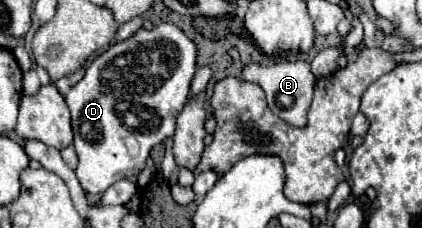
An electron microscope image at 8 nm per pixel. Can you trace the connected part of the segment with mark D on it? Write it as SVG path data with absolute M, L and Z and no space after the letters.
M161 25L153 29L141 27L139 33L111 45L105 53L101 53L87 67L85 77L65 95L67 105L71 109L73 131L75 131L73 147L79 155L77 177L83 191L87 193L87 203L91 207L101 205L101 195L115 181L130 177L136 180L145 167L149 151L157 143L173 137L175 119L183 109L183 103L187 103L189 99L189 87L195 75L195 67L197 67L197 45L179 27L173 25Z

